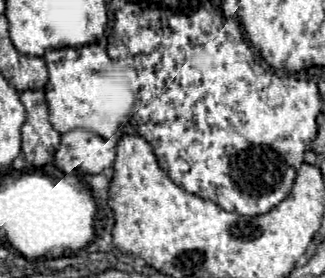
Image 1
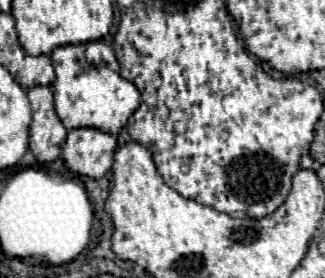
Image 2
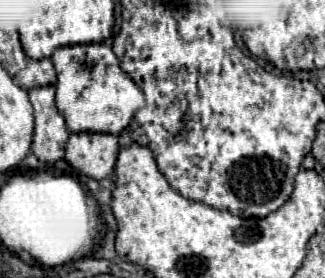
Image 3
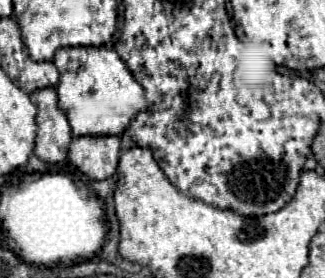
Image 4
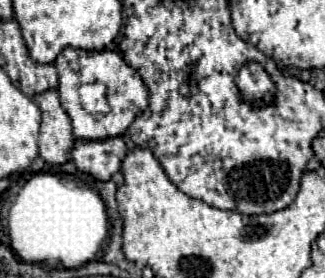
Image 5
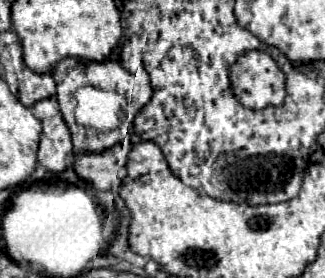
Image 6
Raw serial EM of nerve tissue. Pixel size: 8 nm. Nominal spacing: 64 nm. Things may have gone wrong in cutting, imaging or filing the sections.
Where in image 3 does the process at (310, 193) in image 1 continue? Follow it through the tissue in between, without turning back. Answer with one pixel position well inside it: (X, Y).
(179, 241)

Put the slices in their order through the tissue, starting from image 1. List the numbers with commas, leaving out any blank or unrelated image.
1, 2, 3, 4, 5, 6

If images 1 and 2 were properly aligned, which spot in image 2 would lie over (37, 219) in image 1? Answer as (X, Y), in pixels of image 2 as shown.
(33, 223)

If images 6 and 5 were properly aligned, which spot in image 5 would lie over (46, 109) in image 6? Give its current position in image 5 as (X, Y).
(48, 101)

